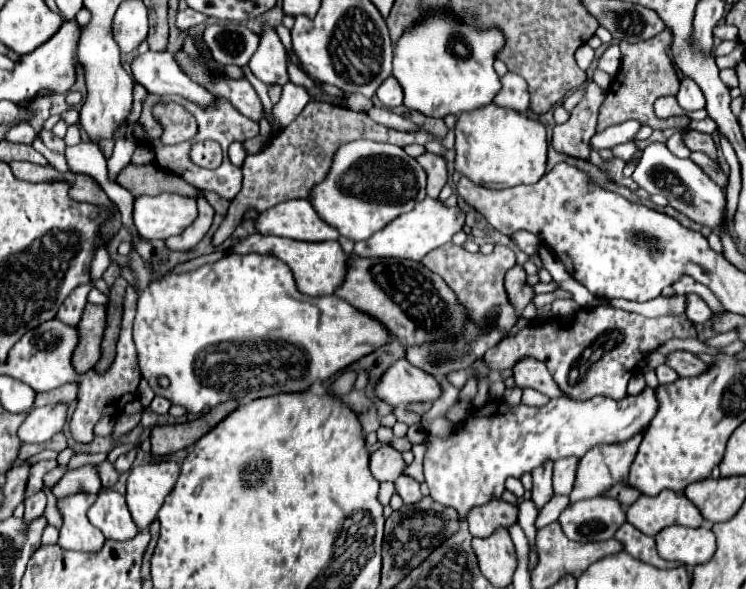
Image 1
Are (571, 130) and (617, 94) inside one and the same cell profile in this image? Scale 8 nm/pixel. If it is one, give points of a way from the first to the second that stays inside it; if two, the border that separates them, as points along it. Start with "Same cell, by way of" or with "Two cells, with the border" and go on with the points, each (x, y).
Two cells, with the border (597, 132), (596, 127), (600, 107), (604, 102), (607, 91)

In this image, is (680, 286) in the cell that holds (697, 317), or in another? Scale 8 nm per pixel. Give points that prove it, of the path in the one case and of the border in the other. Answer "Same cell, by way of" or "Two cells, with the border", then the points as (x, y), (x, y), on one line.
Two cells, with the border (685, 296), (690, 293), (695, 293), (696, 295), (699, 295), (710, 306), (711, 312)

